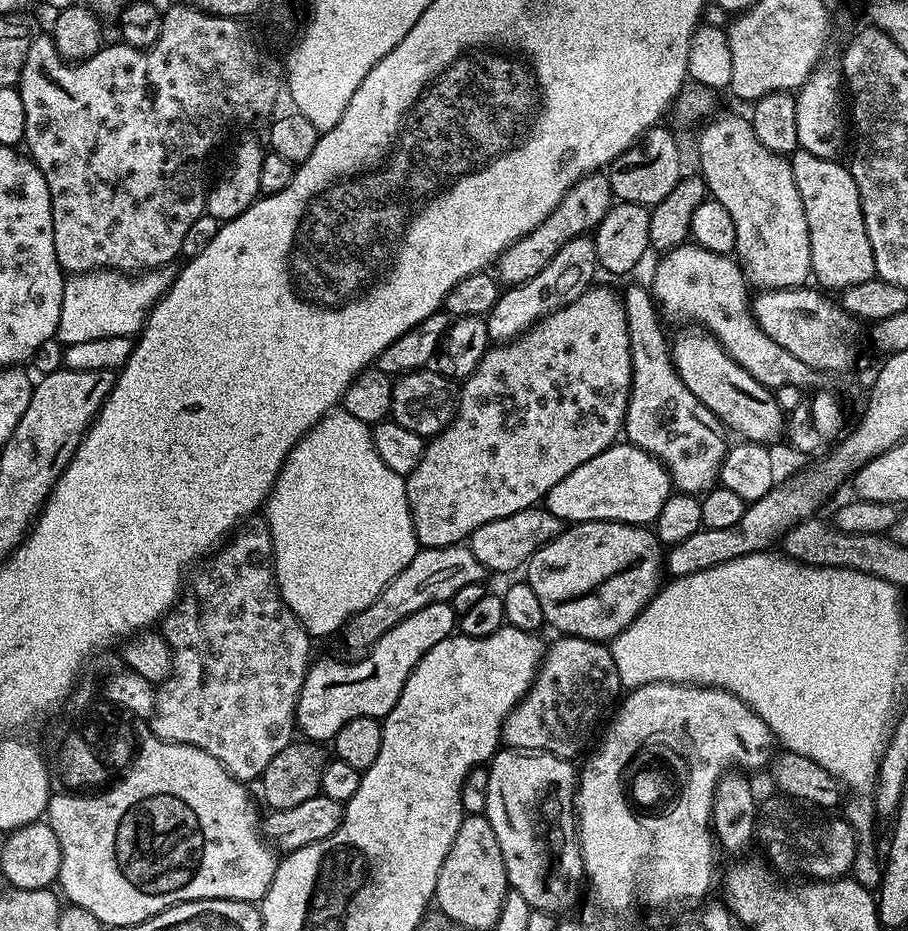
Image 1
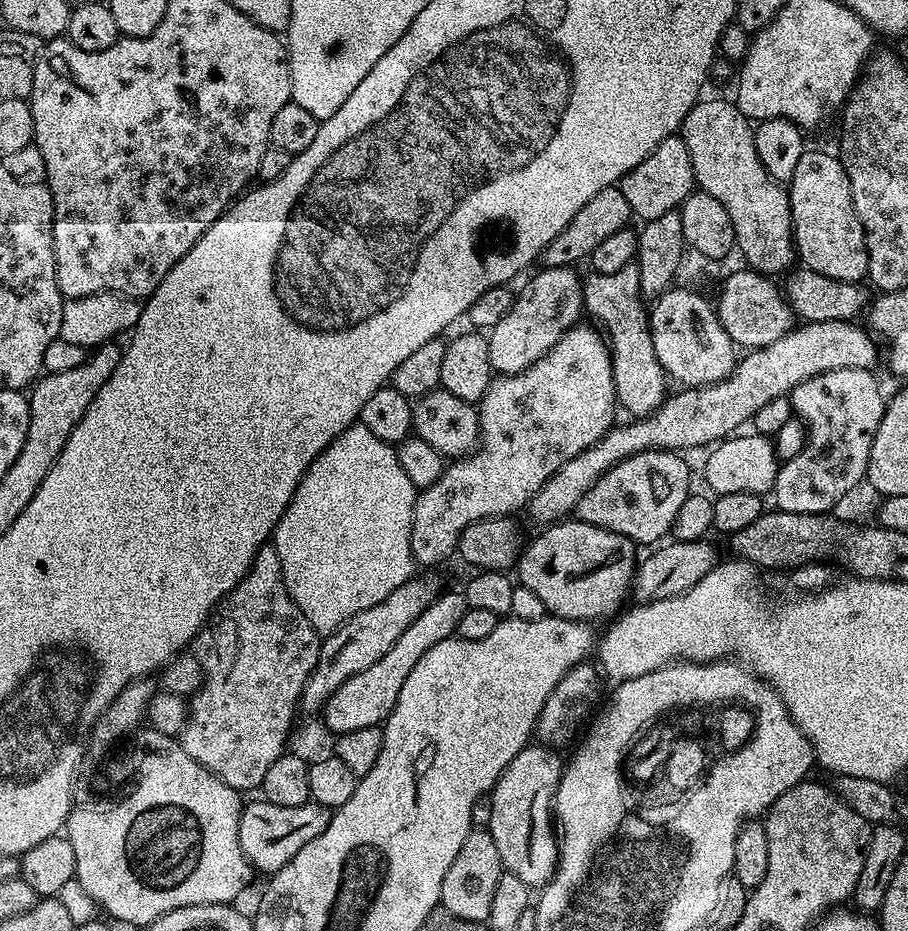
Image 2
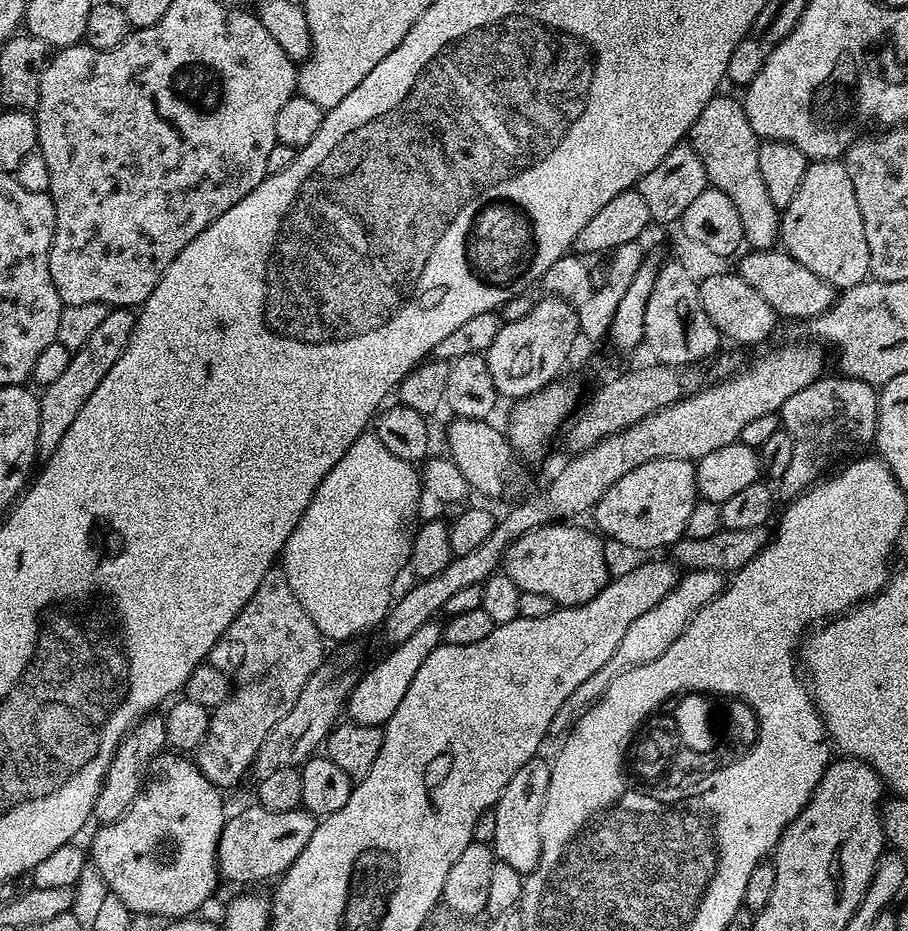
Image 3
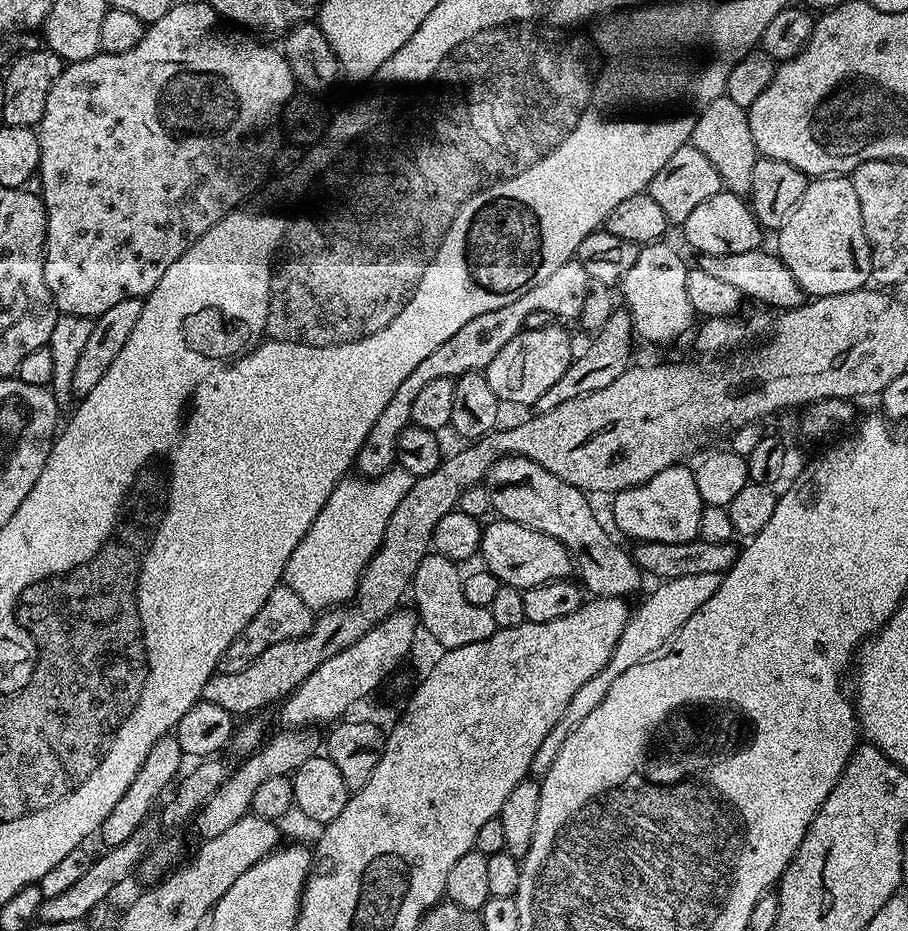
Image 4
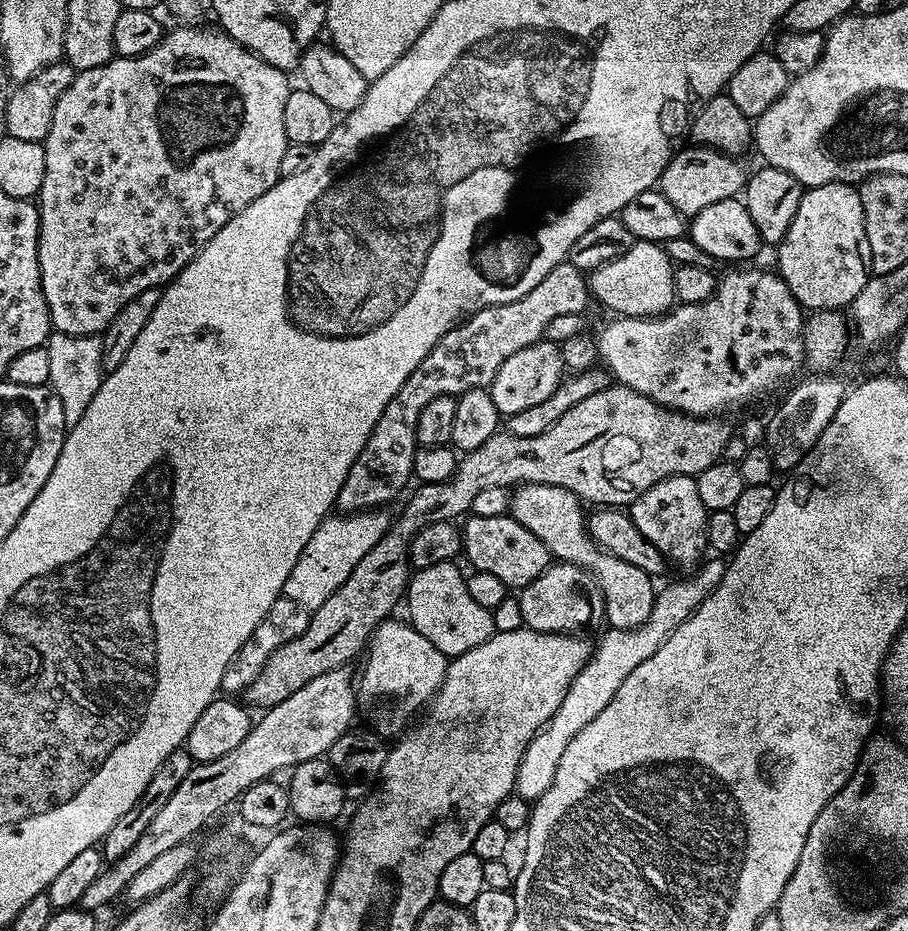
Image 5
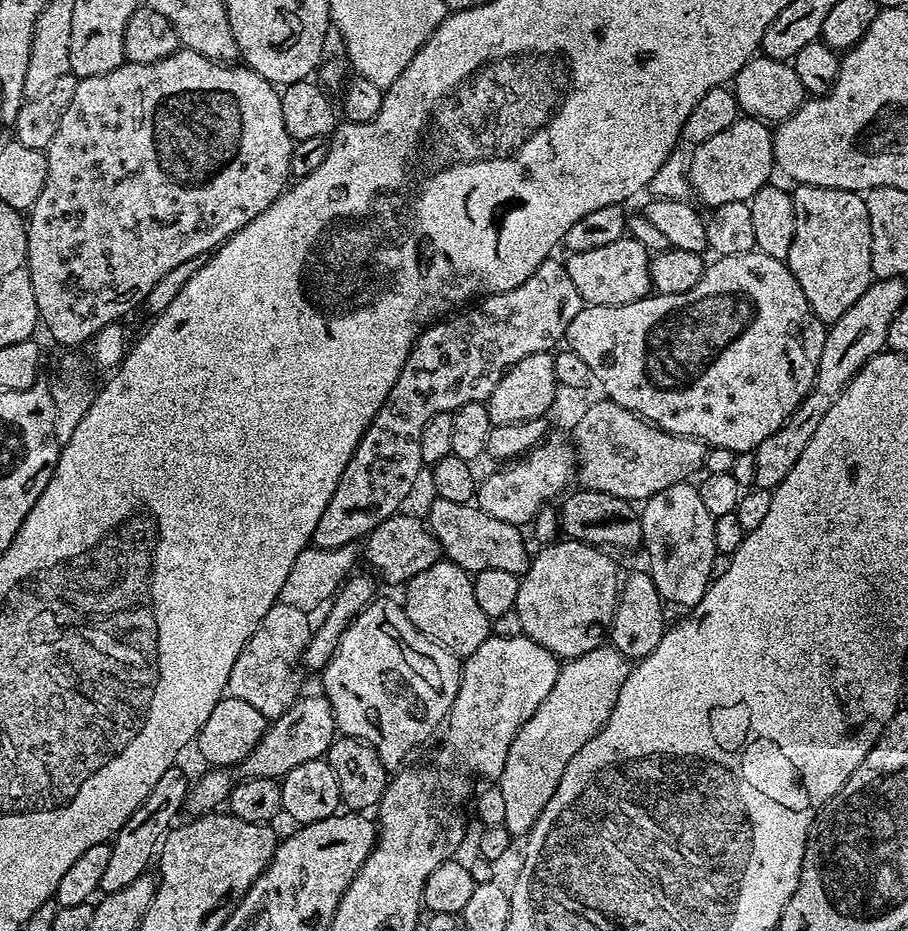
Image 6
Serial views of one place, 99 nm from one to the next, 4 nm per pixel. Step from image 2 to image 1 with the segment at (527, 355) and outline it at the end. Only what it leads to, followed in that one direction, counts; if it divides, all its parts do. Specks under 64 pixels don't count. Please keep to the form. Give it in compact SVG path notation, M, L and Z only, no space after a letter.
M591 239L571 240L546 262L546 270L542 270L534 278L521 284L505 287L499 293L496 305L486 315L488 322L488 339L492 342L511 342L524 335L540 320L544 320L551 312L570 306L570 302L590 287L598 273L596 262L596 246Z

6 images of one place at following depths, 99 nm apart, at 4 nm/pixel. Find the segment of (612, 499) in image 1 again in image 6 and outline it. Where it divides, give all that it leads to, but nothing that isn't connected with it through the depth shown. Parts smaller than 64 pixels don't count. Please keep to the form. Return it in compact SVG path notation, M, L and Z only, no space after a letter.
M692 482L675 484L658 494L651 496L649 500L643 501L639 509L640 521L642 522L643 551L648 551L647 571L650 573L654 586L658 586L658 594L661 600L669 605L681 604L684 610L691 610L706 594L708 585L714 577L712 567L714 558L718 554L714 546L714 522L716 517L706 510L705 503L699 497L697 485Z

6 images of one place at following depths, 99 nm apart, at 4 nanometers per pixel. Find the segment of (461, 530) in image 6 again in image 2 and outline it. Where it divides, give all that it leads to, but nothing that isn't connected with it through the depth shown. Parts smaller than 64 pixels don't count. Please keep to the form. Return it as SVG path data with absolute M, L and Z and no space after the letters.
M565 518L547 525L541 532L544 532L541 536L523 545L518 561L519 583L522 587L534 590L534 594L542 598L542 606L554 616L585 622L597 622L603 616L615 617L625 607L624 599L627 601L632 591L632 577L636 575L638 563L637 545L622 534L607 532L605 528L575 518Z

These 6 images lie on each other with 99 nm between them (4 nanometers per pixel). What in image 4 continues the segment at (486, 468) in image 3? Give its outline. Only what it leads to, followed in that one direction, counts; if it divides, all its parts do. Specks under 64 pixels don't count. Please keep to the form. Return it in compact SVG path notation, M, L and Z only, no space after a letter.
M501 456L492 468L488 471L487 477L488 499L490 508L499 519L518 522L530 530L538 530L542 534L550 534L550 538L558 538L562 546L571 552L574 557L574 572L586 587L592 591L591 595L596 598L606 596L619 596L621 598L631 597L631 592L636 592L640 588L642 573L635 560L632 559L629 549L619 548L612 541L613 533L600 525L600 520L596 517L596 512L592 509L592 504L586 493L581 488L570 486L558 474L550 474L550 470L542 470L538 462L534 462L525 456Z

